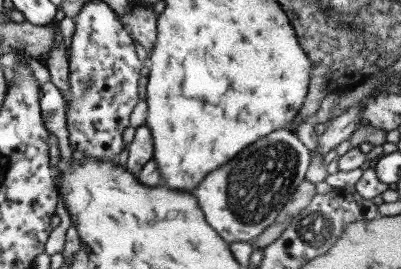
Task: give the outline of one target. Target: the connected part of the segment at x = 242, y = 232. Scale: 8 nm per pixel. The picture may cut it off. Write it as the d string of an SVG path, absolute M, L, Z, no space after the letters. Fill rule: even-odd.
M281 128L259 137L253 145L247 145L241 157L235 157L227 161L227 165L206 173L190 193L195 196L207 225L223 241L251 243L274 222L279 210L304 179L310 161L306 146L292 131Z

